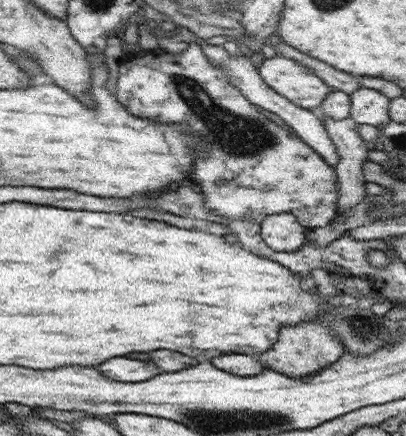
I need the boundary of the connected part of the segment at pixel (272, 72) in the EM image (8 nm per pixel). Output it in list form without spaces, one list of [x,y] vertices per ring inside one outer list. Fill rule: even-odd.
[[[270,52],[258,71],[275,92],[306,109],[319,109],[332,90],[315,71],[303,63]]]

